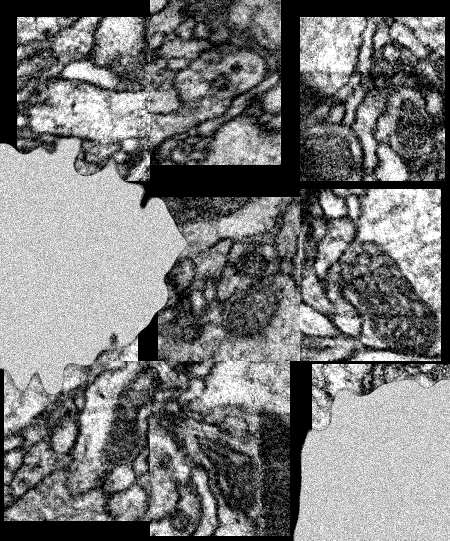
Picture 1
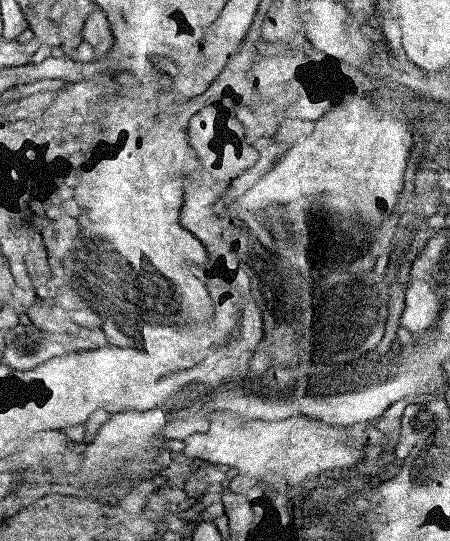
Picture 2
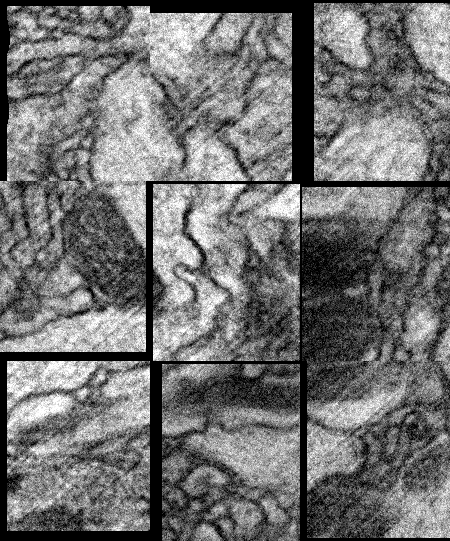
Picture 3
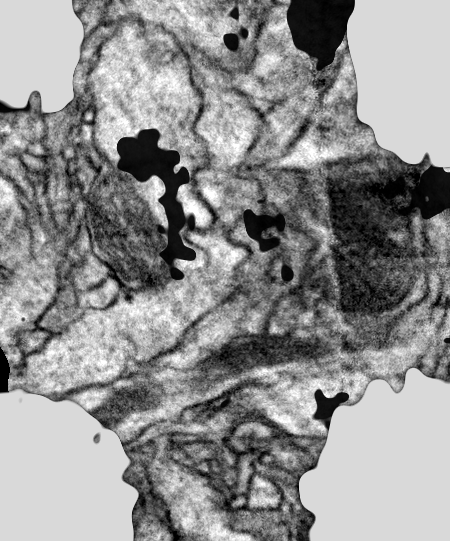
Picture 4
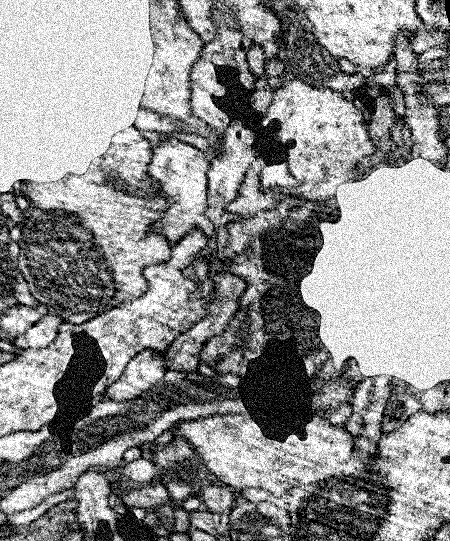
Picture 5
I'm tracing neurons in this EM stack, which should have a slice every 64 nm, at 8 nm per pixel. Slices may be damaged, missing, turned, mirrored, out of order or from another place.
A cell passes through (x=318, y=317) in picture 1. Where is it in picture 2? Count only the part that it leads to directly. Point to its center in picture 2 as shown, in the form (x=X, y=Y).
(x=42, y=318)

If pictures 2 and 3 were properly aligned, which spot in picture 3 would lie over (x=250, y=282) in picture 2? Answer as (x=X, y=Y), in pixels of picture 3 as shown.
(x=239, y=290)

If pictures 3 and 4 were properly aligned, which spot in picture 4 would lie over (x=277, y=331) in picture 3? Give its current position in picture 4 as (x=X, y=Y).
(x=311, y=283)

